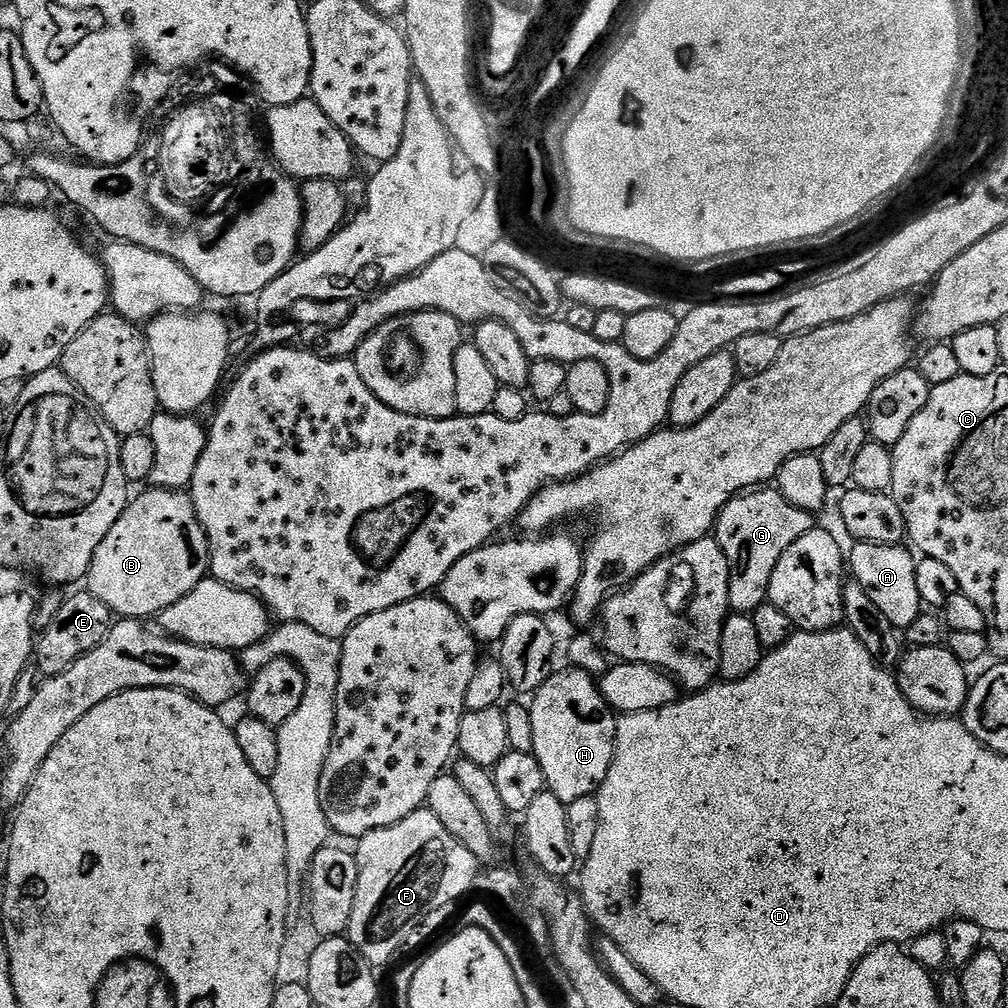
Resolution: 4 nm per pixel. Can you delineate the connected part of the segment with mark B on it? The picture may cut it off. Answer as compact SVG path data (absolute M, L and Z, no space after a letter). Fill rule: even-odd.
M152 488L140 497L133 499L123 514L110 526L110 534L102 538L102 546L92 559L86 577L87 591L93 592L98 599L106 602L106 606L113 614L120 618L148 618L159 617L166 606L174 606L178 598L186 598L198 582L202 582L209 575L208 536L200 519L195 512L191 495L184 490L170 488Z

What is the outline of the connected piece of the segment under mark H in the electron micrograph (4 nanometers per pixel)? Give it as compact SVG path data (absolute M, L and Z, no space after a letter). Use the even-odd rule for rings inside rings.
M566 666L553 671L542 682L542 686L531 697L530 723L534 726L534 746L532 755L538 758L538 766L542 766L544 786L554 794L565 806L578 802L578 798L595 796L602 782L606 782L606 774L610 774L610 766L616 753L616 721L617 713L606 702L600 692L599 683L590 674L573 666Z

